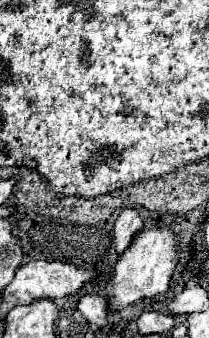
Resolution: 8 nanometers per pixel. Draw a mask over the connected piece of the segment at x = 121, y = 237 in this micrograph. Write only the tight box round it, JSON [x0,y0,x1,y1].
[112,209,144,253]

